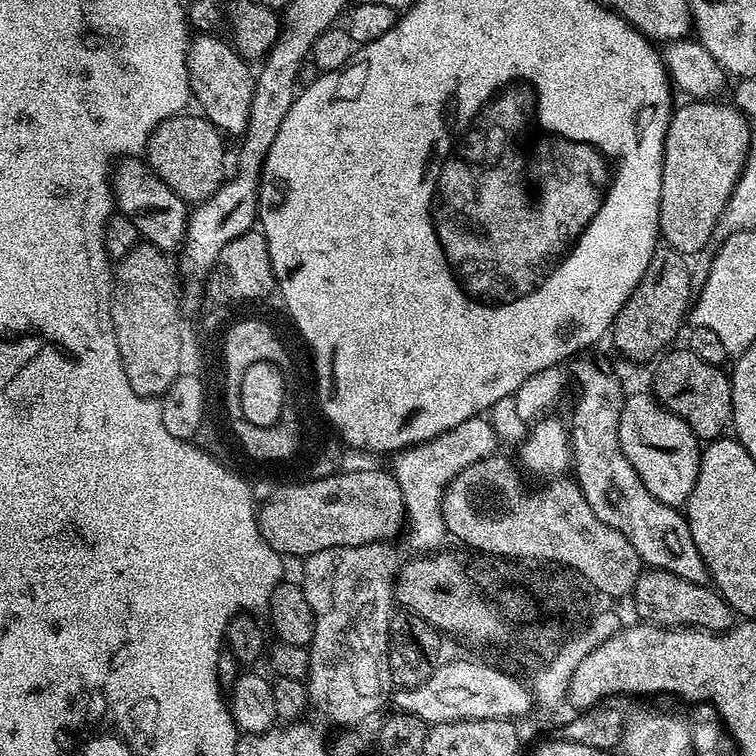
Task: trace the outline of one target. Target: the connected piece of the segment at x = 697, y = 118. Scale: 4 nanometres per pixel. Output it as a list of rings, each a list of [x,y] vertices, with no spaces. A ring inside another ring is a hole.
[[[697,99],[684,103],[688,104],[682,105],[681,108],[679,105],[673,111],[666,130],[660,199],[660,235],[667,247],[692,258],[695,252],[700,252],[712,244],[714,226],[718,226],[718,218],[722,218],[722,210],[726,210],[726,202],[730,202],[730,194],[744,169],[754,128],[750,126],[752,124],[749,117],[731,103],[716,104],[720,102]]]

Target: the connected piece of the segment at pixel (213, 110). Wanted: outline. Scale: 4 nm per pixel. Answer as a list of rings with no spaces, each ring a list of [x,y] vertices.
[[[196,34],[191,37],[188,45],[188,77],[195,103],[200,103],[199,111],[215,128],[219,128],[221,133],[240,138],[250,122],[250,100],[254,98],[256,78],[253,69],[248,69],[251,68],[249,61],[245,60],[227,39],[224,41],[219,40],[220,38],[216,34]]]

